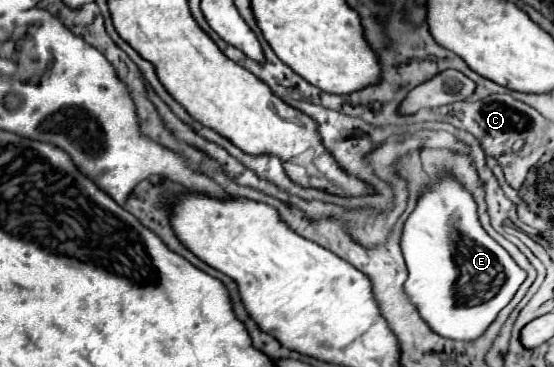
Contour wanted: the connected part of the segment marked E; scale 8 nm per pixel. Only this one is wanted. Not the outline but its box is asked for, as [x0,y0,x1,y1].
[401,170,527,340]

